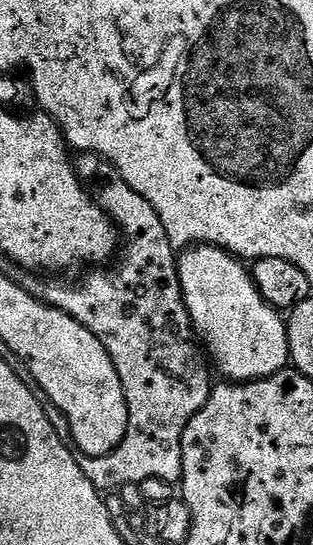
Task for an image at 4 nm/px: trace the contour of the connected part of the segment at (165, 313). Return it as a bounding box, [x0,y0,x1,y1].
[37,153,213,493]

